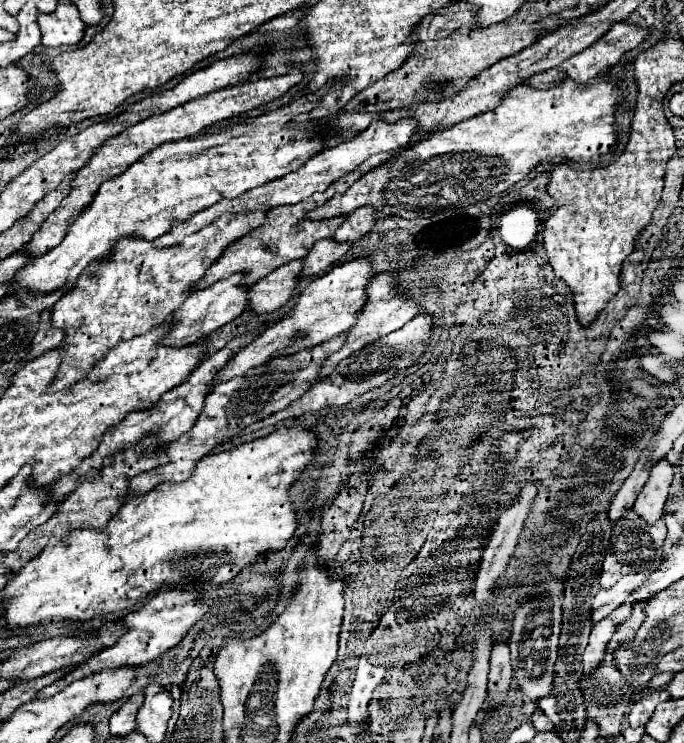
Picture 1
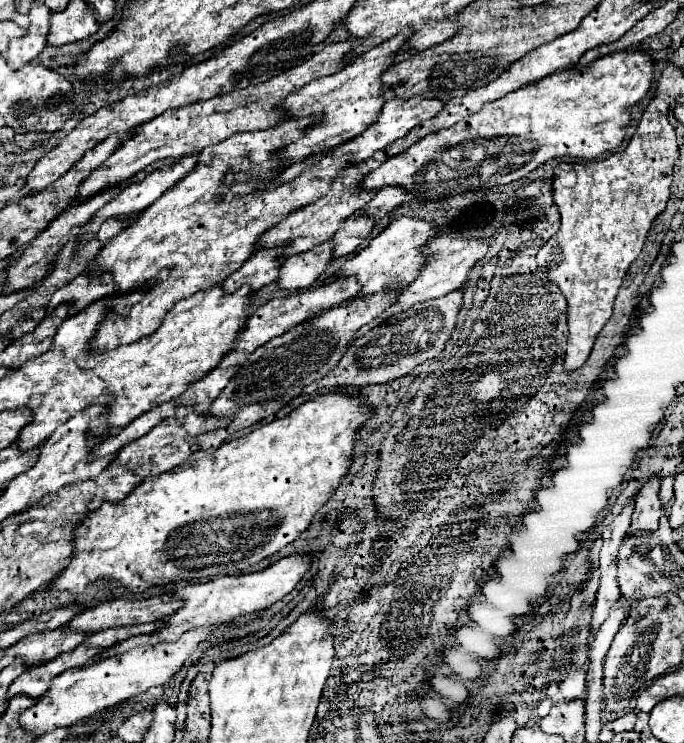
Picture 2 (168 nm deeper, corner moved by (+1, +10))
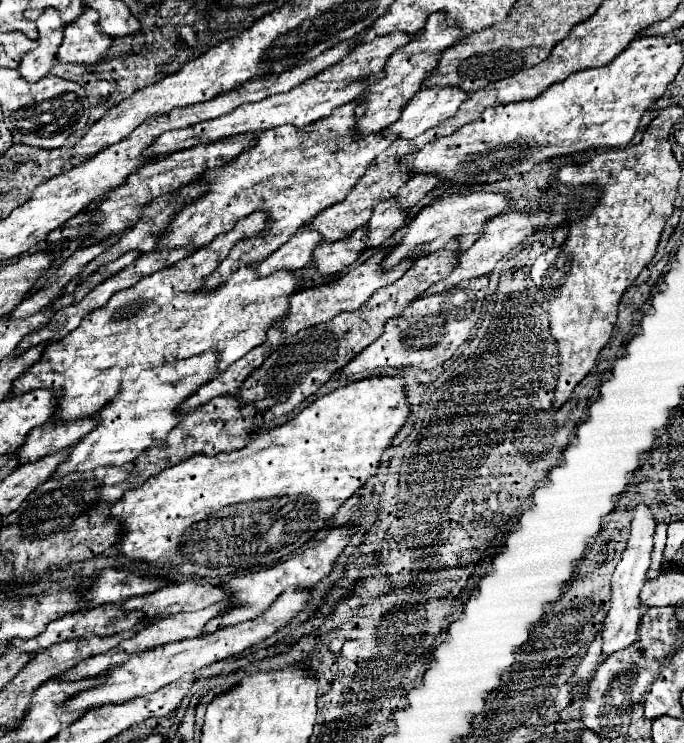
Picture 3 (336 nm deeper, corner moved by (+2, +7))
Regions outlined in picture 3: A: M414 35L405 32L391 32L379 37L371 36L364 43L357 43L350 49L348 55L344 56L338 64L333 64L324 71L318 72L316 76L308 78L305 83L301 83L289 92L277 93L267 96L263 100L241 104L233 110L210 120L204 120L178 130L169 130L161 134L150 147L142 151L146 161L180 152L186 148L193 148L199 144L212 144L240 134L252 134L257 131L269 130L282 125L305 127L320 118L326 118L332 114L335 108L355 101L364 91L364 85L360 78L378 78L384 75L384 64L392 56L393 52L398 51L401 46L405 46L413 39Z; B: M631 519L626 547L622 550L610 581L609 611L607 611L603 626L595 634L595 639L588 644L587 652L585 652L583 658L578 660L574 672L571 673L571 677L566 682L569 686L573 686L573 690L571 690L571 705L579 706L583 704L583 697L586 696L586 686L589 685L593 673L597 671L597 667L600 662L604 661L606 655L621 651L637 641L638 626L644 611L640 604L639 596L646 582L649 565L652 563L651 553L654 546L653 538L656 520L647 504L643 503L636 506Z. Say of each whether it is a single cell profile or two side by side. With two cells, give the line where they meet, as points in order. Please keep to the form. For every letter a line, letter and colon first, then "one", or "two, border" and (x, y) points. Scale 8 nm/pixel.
A: one
B: two, border (603, 626), (601, 651), (605, 655)

